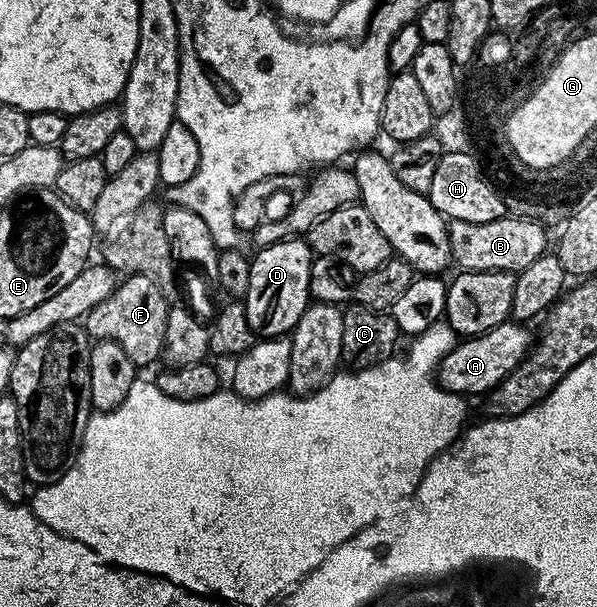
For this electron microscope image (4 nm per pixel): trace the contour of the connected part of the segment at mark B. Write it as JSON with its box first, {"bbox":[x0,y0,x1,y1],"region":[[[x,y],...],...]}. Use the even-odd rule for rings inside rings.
{"bbox":[448,214,550,272],"region":[[[505,214],[501,220],[494,222],[458,222],[448,224],[448,241],[452,259],[463,271],[502,270],[503,272],[521,272],[534,258],[545,255],[550,248],[545,225],[534,220],[525,220],[511,214]]]}

